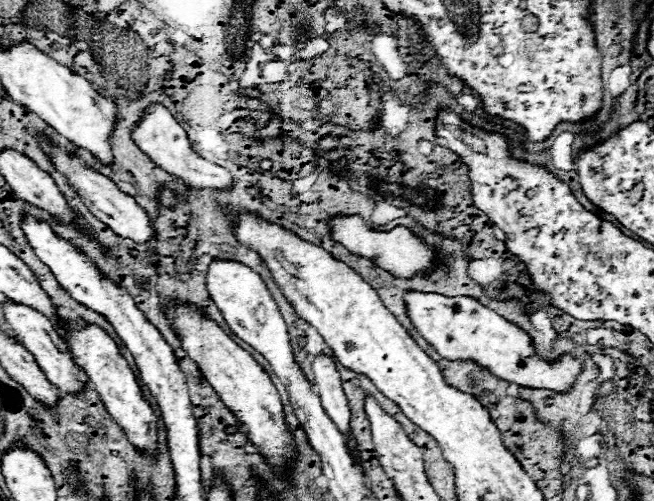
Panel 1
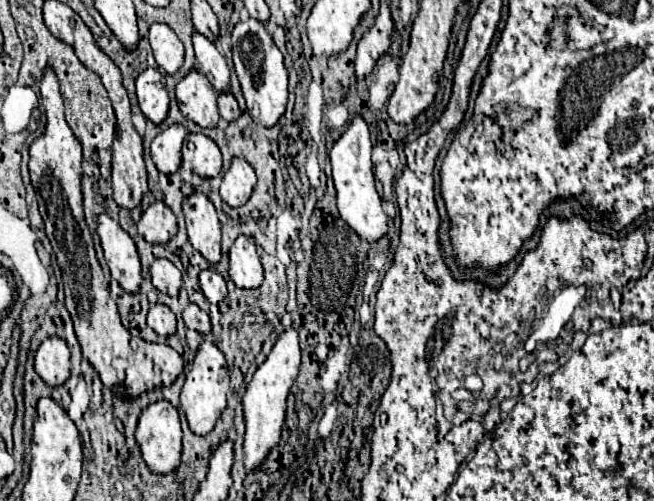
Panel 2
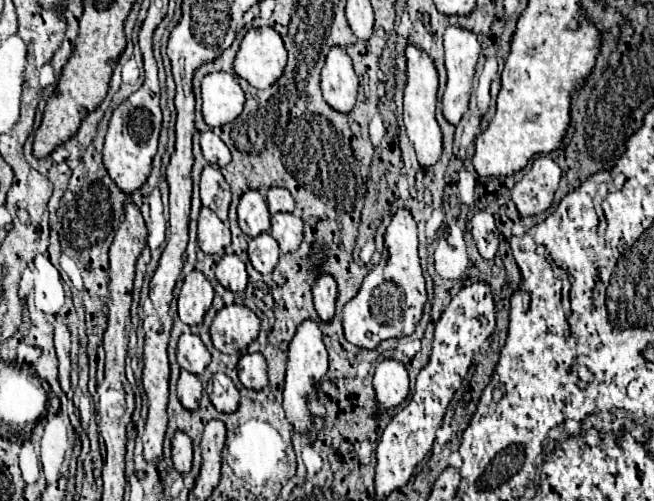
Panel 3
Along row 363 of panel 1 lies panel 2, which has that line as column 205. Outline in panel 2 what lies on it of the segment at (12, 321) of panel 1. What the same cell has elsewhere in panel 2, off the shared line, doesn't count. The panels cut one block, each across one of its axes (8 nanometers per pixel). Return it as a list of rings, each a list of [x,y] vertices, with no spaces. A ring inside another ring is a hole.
[[[194,32],[192,40],[194,40],[196,60],[198,60],[198,70],[206,74],[206,78],[218,92],[228,92],[230,90],[230,70],[228,70],[224,56],[218,52],[216,44],[200,32]]]

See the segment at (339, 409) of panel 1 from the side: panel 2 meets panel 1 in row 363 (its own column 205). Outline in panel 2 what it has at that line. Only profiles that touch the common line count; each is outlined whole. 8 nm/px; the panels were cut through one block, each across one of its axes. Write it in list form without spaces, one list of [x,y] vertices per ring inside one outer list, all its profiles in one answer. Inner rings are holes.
[[[188,304],[184,314],[182,314],[182,318],[184,318],[184,324],[188,328],[198,330],[200,334],[208,334],[210,332],[210,318],[208,318],[208,314],[204,314],[196,304]]]

